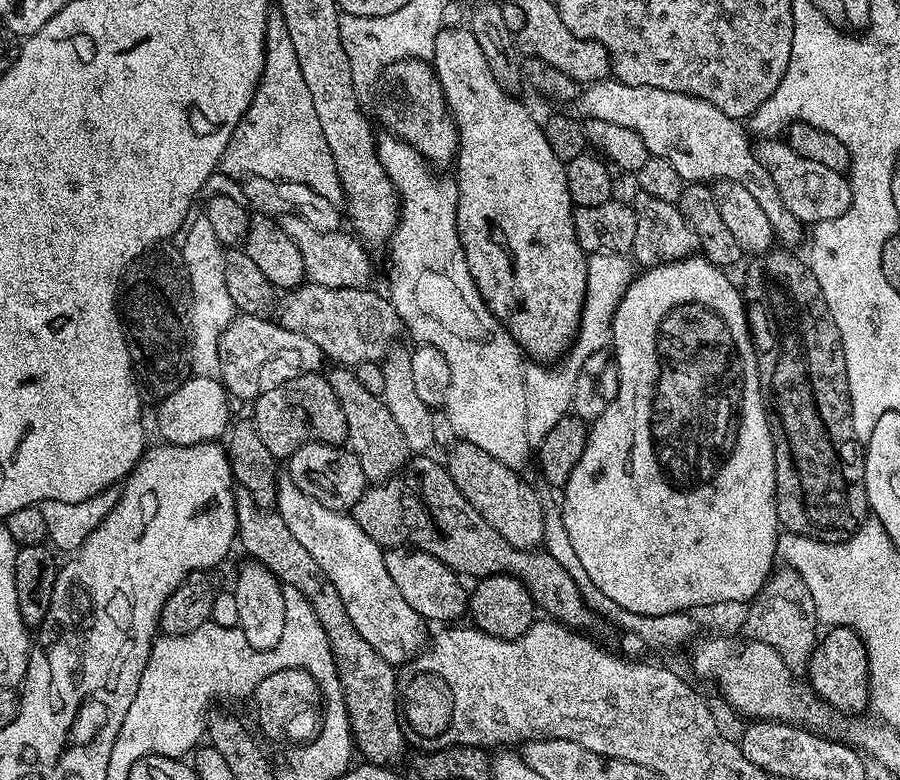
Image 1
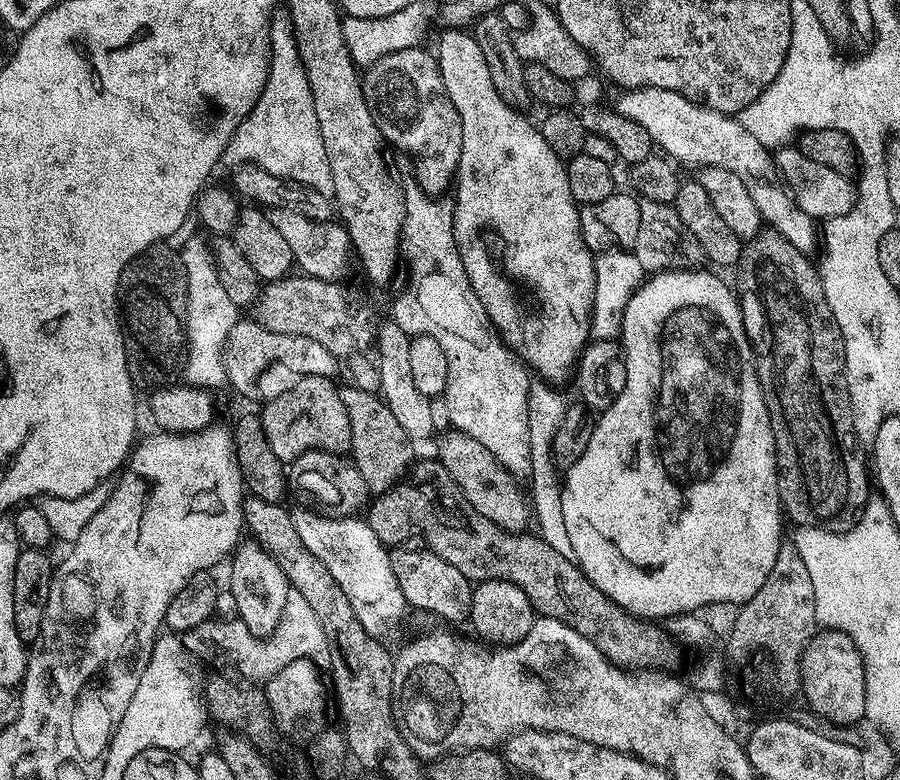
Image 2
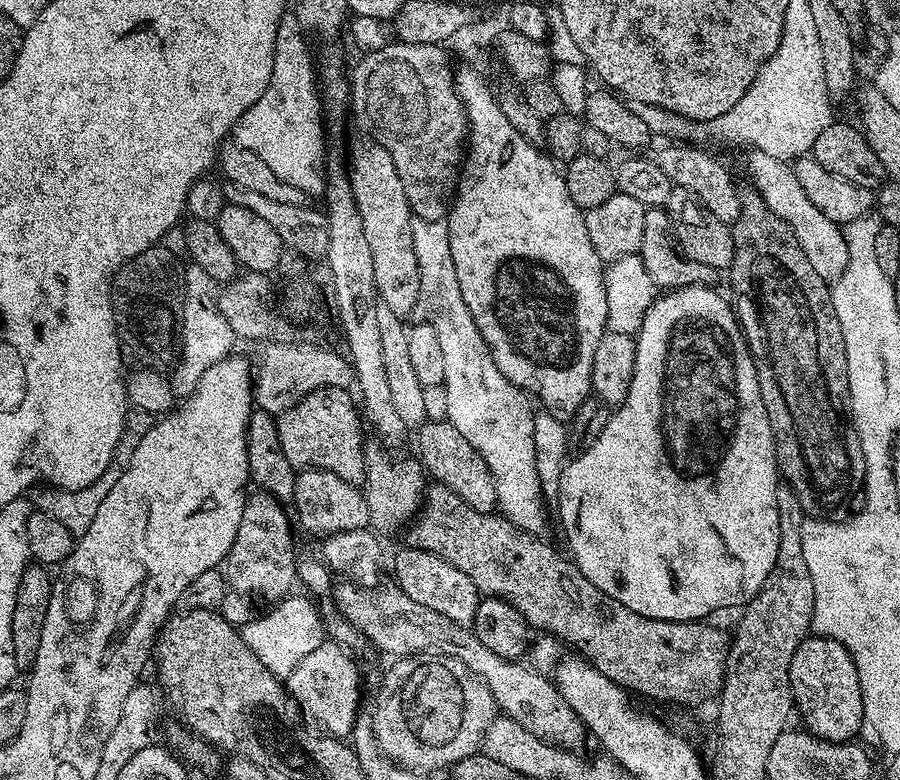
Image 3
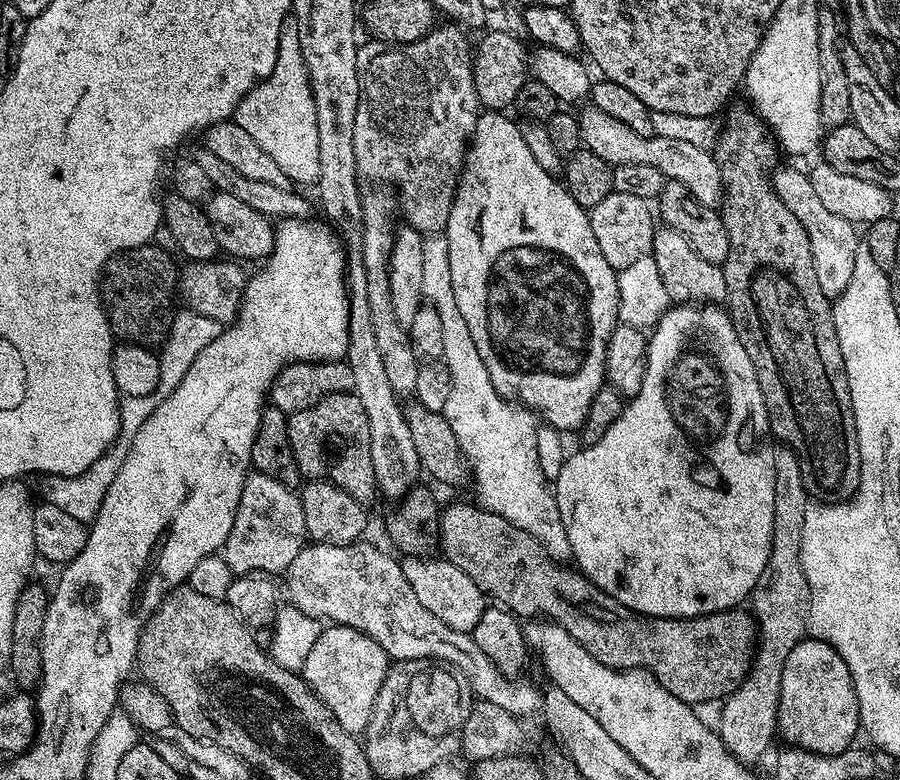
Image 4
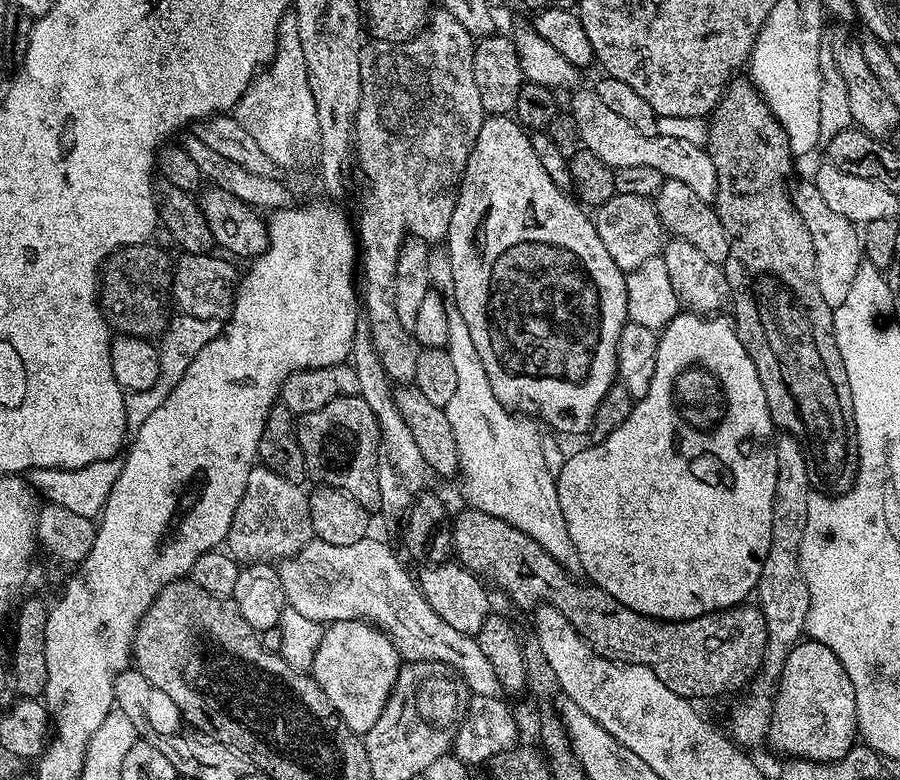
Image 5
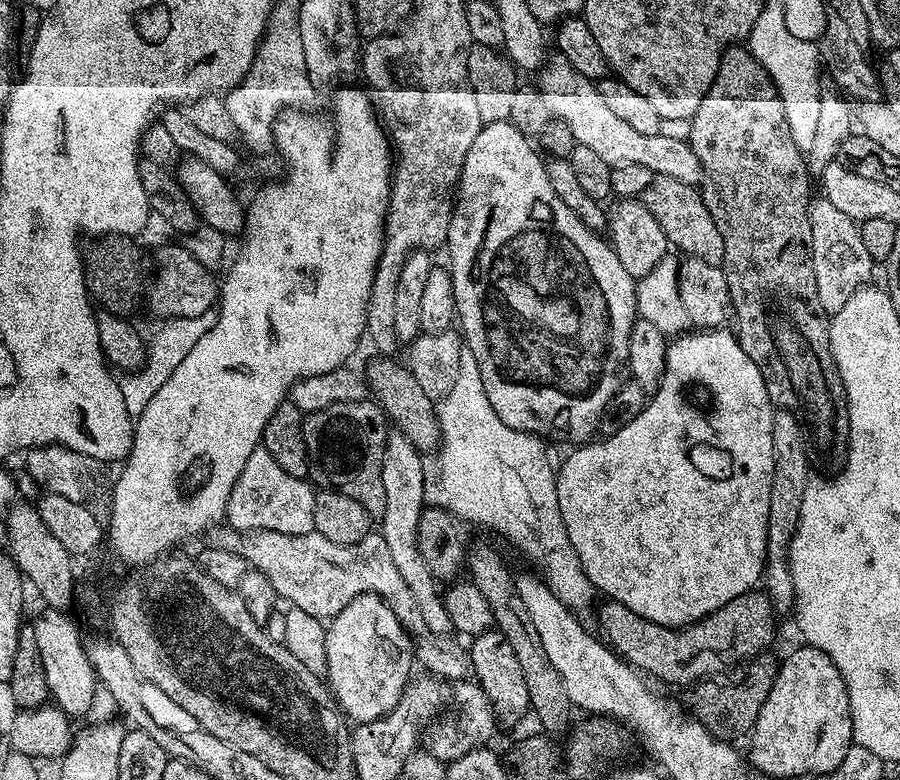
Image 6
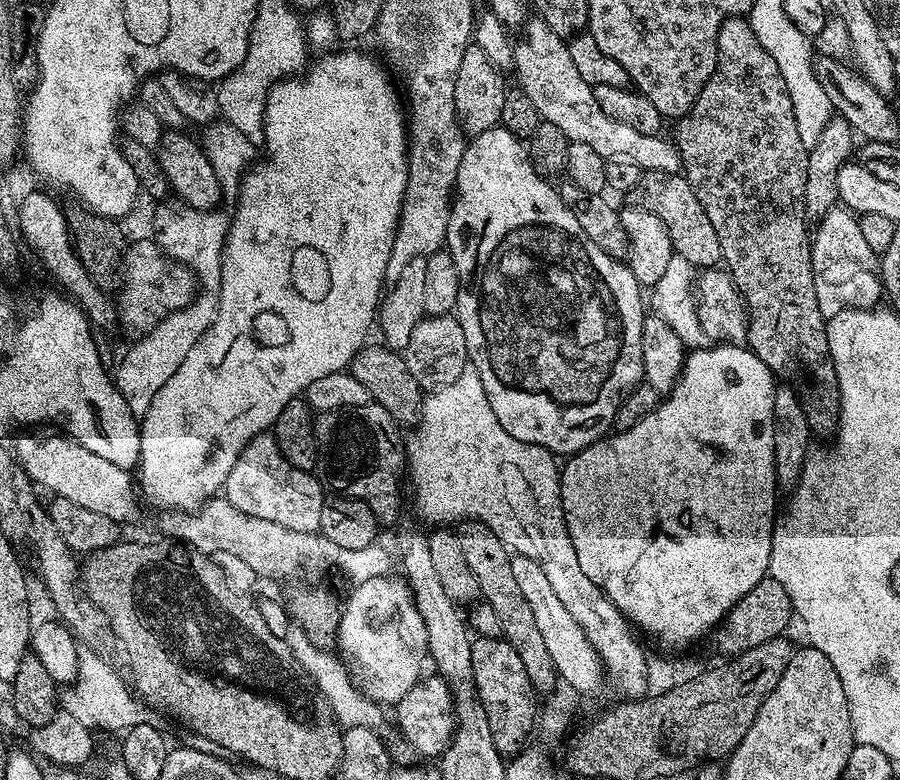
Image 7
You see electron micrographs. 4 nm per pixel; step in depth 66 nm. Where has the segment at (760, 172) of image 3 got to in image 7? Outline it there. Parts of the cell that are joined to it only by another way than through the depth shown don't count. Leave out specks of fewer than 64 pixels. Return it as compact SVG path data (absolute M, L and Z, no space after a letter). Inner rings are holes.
M843 206L832 207L825 216L819 217L814 235L810 240L812 249L812 277L814 294L818 298L818 310L825 318L837 316L843 308L874 308L882 300L882 281L878 271L878 253L866 246L862 229L858 227L857 213L849 212Z

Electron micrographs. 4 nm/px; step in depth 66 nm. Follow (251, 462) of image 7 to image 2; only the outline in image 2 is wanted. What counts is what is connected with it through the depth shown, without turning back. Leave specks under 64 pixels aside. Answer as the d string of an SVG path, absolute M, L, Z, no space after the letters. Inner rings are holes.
M252 538L245 539L236 545L236 551L230 557L231 564L232 583L230 583L230 589L237 603L235 615L255 635L265 637L275 629L282 615L286 594L290 589L286 574L275 557Z

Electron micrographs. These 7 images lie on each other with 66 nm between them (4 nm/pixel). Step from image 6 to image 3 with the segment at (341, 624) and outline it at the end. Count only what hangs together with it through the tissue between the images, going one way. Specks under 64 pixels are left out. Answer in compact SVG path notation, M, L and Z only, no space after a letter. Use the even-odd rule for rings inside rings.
M324 640L318 648L306 654L289 669L285 687L303 716L320 724L329 735L344 738L353 728L360 713L360 670L352 655L343 645Z

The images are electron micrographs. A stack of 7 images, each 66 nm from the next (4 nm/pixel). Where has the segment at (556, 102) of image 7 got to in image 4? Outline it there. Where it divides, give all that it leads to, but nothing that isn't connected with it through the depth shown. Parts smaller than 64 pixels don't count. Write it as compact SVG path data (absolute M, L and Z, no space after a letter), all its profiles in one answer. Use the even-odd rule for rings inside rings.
M587 111L579 113L578 116L580 139L587 151L598 154L598 158L613 166L626 162L642 162L646 166L654 166L664 176L665 181L677 180L685 184L690 194L702 206L714 209L721 207L724 199L724 183L716 157L709 149L682 142L681 139L634 134L634 130L622 126L605 112Z

